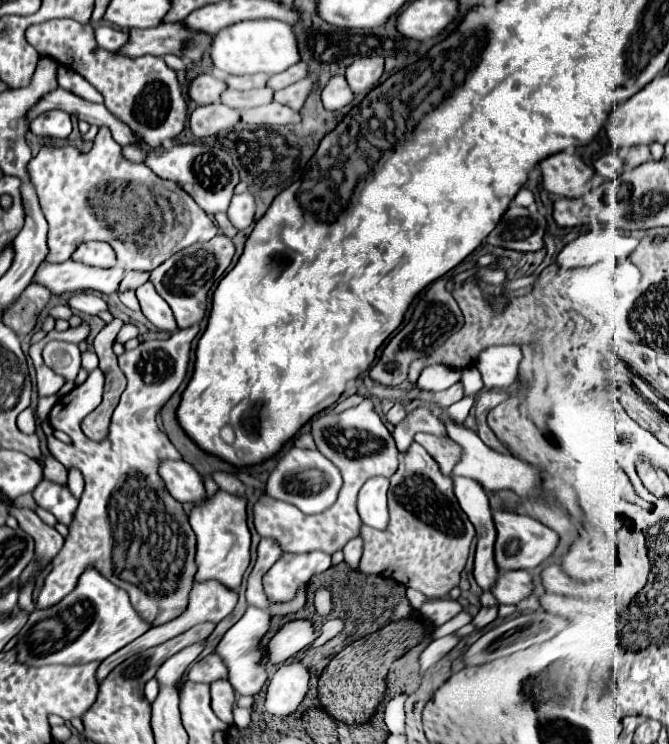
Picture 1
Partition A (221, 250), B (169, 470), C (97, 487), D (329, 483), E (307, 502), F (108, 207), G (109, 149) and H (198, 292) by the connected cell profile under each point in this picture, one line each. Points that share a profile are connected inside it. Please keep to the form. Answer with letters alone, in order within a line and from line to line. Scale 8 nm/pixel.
A H
B
C
D E
F G

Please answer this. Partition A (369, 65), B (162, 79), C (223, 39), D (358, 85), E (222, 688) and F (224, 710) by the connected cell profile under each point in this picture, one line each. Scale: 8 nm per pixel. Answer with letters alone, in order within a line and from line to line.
A D
B
C
E F

